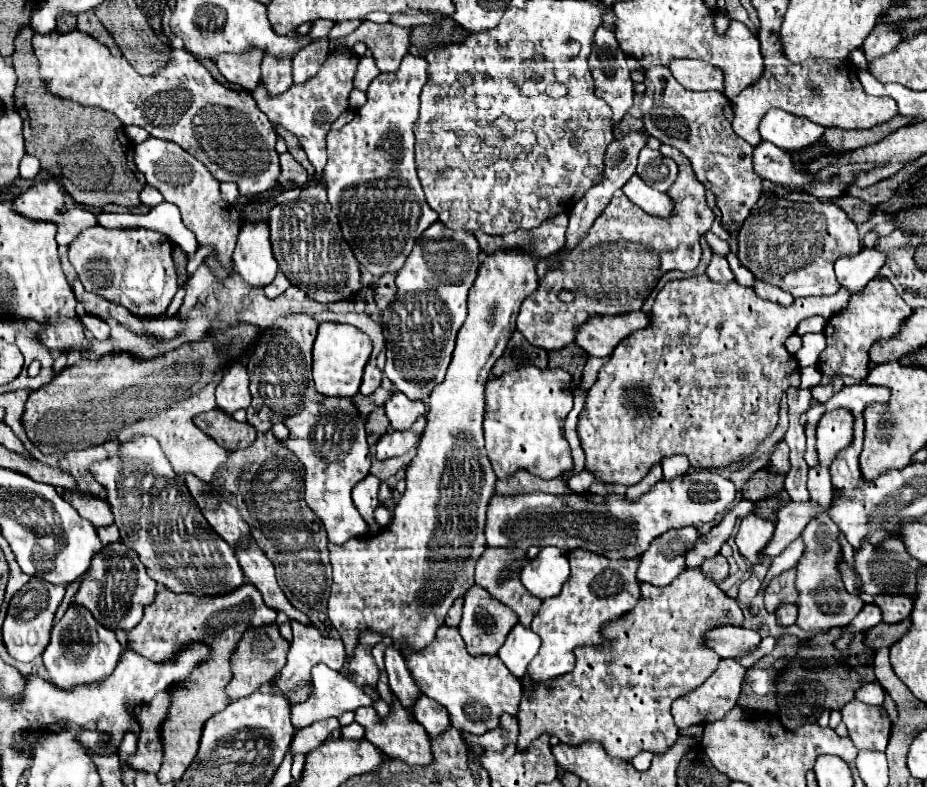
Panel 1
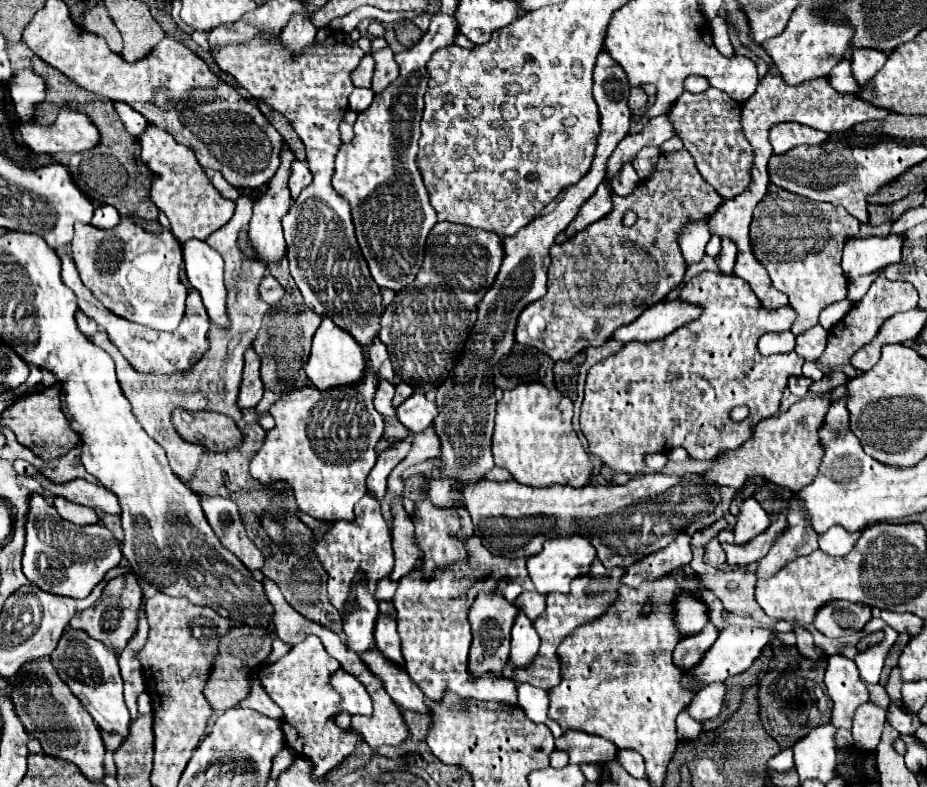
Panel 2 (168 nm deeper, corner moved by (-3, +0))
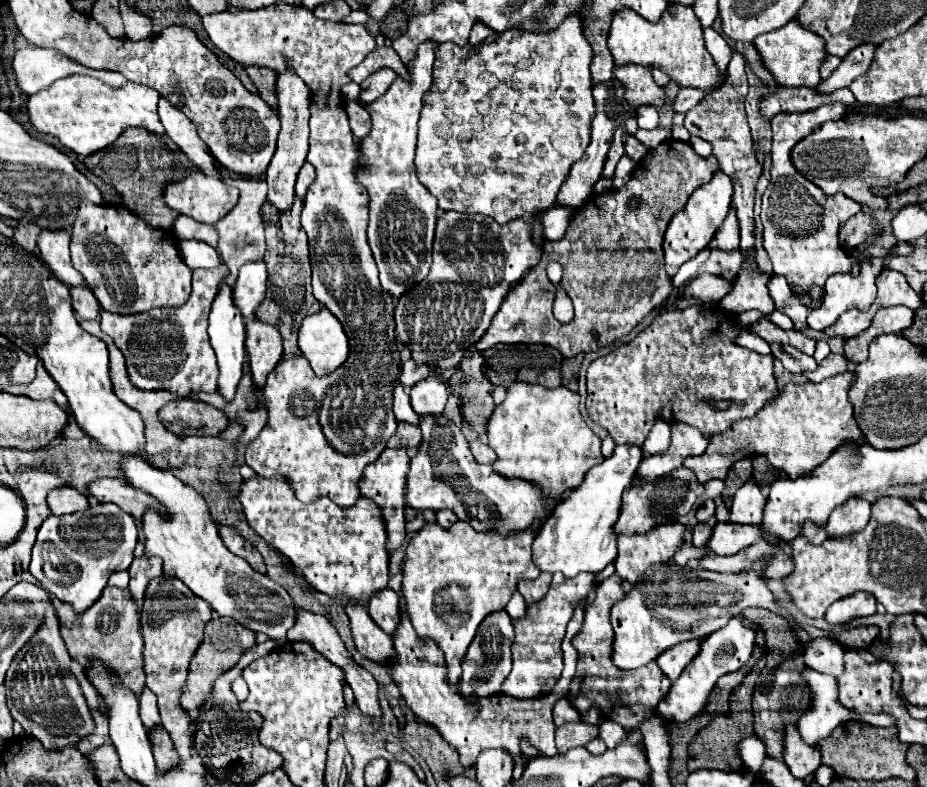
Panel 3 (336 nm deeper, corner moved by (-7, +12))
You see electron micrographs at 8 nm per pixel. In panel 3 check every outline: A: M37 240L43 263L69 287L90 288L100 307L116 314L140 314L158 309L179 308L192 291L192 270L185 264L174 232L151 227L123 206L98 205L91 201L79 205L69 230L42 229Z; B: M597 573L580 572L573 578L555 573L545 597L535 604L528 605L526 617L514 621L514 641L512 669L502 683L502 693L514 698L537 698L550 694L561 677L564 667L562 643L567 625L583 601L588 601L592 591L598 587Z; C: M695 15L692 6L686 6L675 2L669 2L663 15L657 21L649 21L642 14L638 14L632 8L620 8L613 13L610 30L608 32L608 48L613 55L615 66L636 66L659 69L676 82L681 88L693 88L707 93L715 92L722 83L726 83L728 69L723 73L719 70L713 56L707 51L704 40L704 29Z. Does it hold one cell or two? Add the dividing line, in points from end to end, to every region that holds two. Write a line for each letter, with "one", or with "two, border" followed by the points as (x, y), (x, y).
A: two, border (69, 230), (69, 252), (72, 265), (90, 287)
B: one
C: one

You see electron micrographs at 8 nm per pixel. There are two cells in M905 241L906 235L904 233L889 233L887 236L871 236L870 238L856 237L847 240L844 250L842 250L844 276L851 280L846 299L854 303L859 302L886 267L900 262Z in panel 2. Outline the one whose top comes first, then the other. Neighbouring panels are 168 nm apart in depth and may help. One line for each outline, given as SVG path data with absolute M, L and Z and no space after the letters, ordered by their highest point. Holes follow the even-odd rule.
M904 233L870 238L851 238L842 250L842 269L847 279L871 275L900 262L906 235Z
M880 271L872 272L871 275L863 275L857 277L857 279L852 279L849 283L848 296L846 299L855 302L859 302L869 291L869 287L876 278L881 274Z

